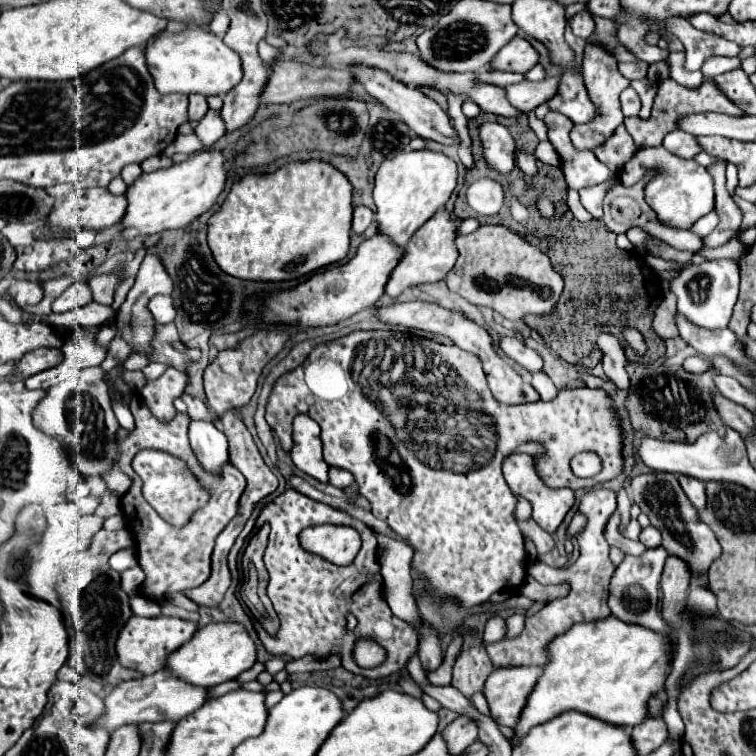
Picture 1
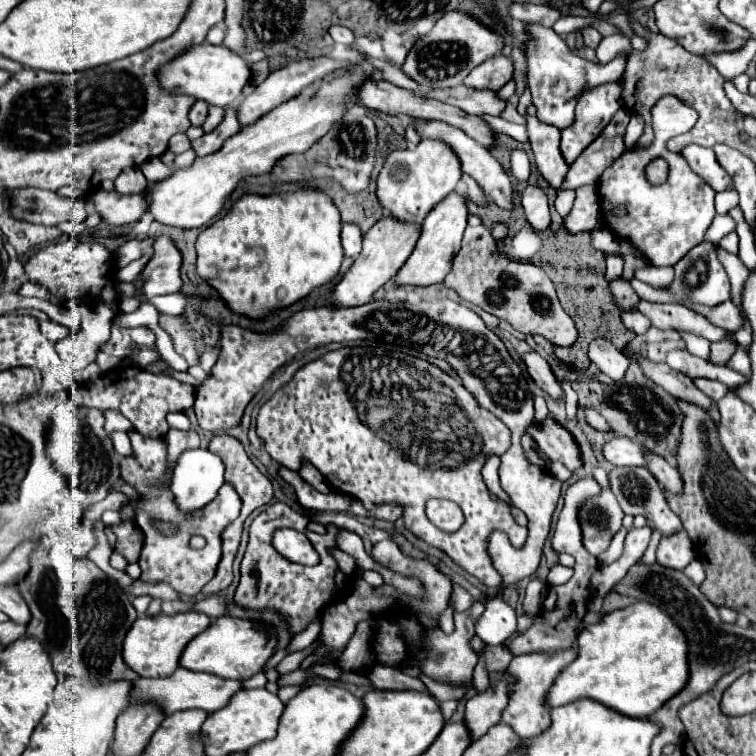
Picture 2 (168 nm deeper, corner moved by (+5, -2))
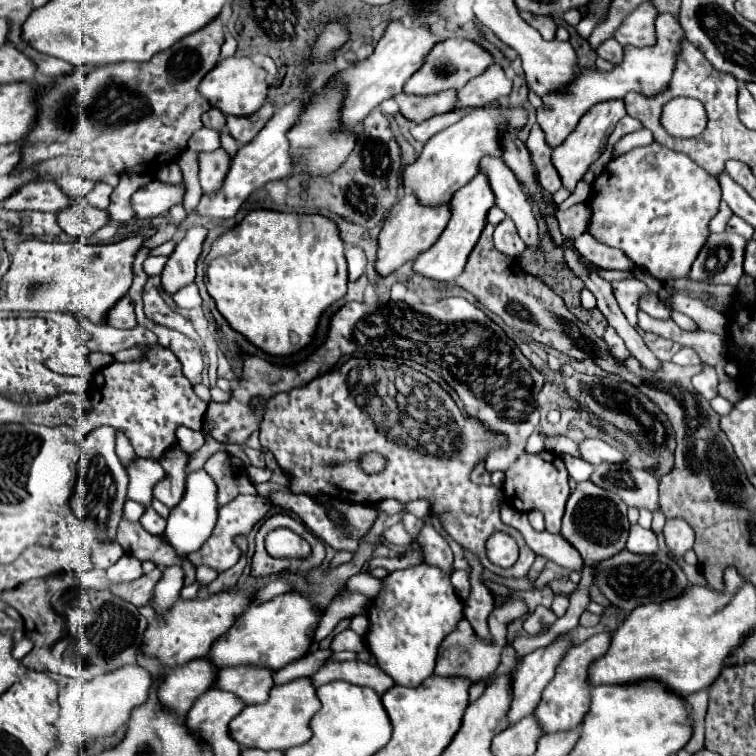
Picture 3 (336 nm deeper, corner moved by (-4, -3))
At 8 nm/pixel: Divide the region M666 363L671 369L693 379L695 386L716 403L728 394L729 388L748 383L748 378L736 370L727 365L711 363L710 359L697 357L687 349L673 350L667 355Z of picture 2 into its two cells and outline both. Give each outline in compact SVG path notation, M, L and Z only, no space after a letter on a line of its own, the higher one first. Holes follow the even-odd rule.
M687 349L673 350L667 355L666 363L671 369L691 379L707 378L717 380L729 388L738 388L748 383L748 378L743 377L736 370L728 368L727 365L711 363L710 359L705 360L697 357L687 351Z
M695 378L693 379L693 383L701 392L704 392L708 398L713 399L716 403L719 403L728 394L729 387L724 386L717 380Z

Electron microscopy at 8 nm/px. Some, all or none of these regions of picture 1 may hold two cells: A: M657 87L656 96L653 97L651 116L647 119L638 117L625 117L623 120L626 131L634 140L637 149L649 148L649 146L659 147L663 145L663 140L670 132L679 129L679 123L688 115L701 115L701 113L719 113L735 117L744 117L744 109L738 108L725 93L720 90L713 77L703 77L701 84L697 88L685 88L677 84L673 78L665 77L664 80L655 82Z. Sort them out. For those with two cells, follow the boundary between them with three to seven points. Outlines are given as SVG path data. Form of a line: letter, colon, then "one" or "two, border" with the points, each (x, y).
A: one

